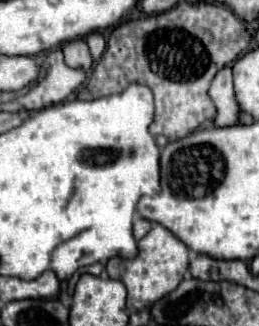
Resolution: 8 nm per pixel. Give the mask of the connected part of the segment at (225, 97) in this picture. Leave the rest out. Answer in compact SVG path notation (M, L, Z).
M225 65L213 79L211 89L209 89L211 99L215 101L217 115L215 115L215 125L225 127L225 125L235 125L237 115L239 115L239 105L233 93L233 79L231 79L231 67Z

